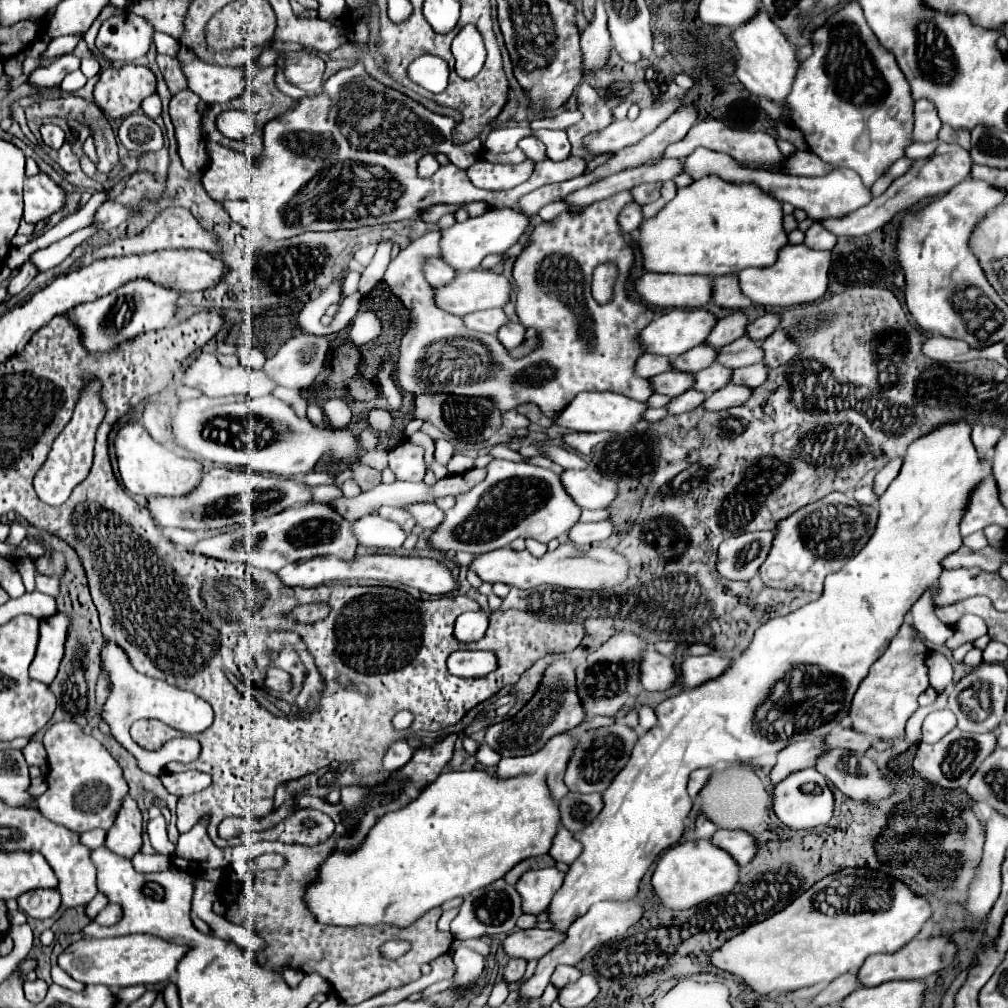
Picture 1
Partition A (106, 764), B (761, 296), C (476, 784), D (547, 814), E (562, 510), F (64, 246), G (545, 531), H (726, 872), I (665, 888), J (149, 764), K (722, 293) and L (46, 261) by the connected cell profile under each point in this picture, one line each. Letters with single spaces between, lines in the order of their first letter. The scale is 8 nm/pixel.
A
B
C D
E G
F L
H I
J
K

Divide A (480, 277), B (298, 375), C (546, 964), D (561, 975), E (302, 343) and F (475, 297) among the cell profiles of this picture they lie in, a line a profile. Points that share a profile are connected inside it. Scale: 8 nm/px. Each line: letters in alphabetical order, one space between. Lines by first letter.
A F
B E
C
D

